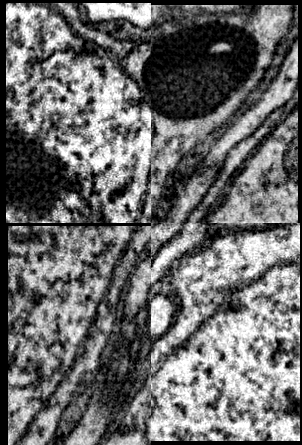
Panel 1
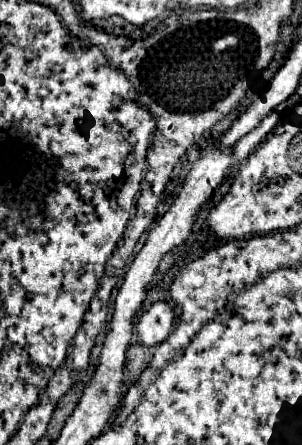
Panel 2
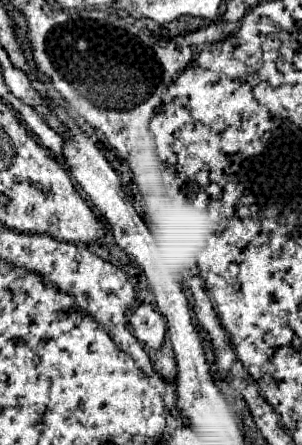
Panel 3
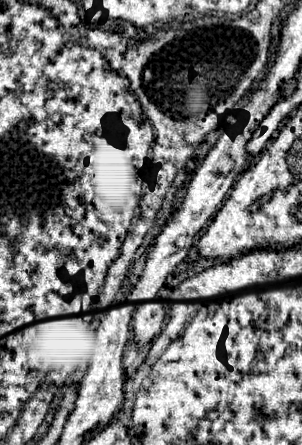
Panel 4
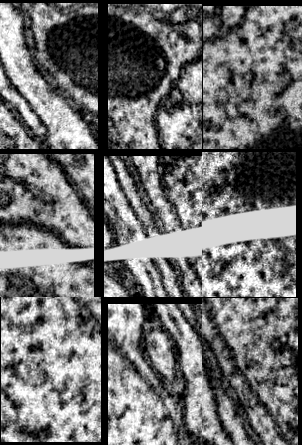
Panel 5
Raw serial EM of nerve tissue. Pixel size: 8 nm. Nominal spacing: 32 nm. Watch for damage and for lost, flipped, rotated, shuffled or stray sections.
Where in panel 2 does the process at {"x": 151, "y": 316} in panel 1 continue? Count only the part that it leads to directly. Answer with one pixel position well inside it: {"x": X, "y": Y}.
{"x": 156, "y": 323}

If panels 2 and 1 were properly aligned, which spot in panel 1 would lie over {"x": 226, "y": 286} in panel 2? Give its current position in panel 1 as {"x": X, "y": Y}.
{"x": 223, "y": 281}

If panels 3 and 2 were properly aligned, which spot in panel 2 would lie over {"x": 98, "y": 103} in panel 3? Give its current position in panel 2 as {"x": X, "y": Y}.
{"x": 203, "y": 103}

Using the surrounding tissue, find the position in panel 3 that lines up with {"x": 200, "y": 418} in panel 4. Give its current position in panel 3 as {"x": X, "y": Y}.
{"x": 99, "y": 427}

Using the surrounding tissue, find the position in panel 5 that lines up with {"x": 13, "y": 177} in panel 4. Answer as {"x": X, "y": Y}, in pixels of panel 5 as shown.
{"x": 282, "y": 164}

